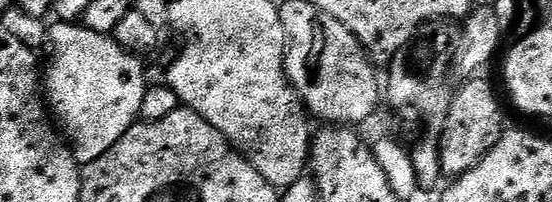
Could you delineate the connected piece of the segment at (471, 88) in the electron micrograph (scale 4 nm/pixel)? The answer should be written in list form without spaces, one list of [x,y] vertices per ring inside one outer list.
[[[469,78],[462,88],[453,93],[449,113],[445,116],[445,125],[441,127],[439,143],[441,145],[441,174],[445,178],[456,178],[470,172],[482,158],[499,142],[501,125],[501,104],[497,101],[497,92],[482,78]]]

